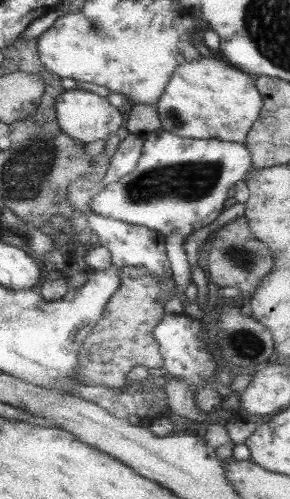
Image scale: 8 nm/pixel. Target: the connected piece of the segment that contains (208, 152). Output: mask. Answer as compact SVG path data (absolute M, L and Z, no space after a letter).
M157 129L143 135L141 155L132 172L104 187L104 191L91 202L91 207L102 216L115 218L128 224L139 224L157 230L165 236L165 255L174 286L183 290L181 303L186 314L200 321L202 312L196 301L187 302L184 290L191 284L190 264L182 250L186 235L211 223L222 212L222 203L252 165L249 149L242 143L226 140L196 140Z

